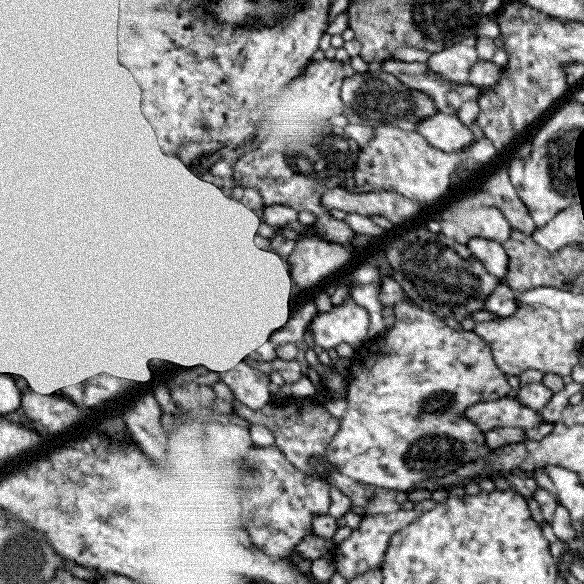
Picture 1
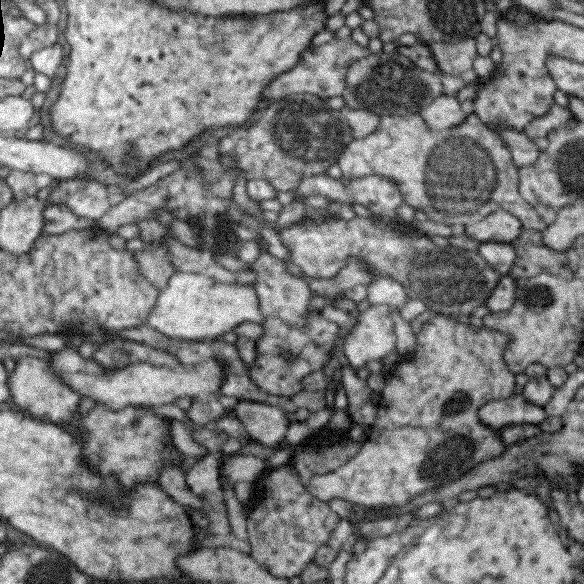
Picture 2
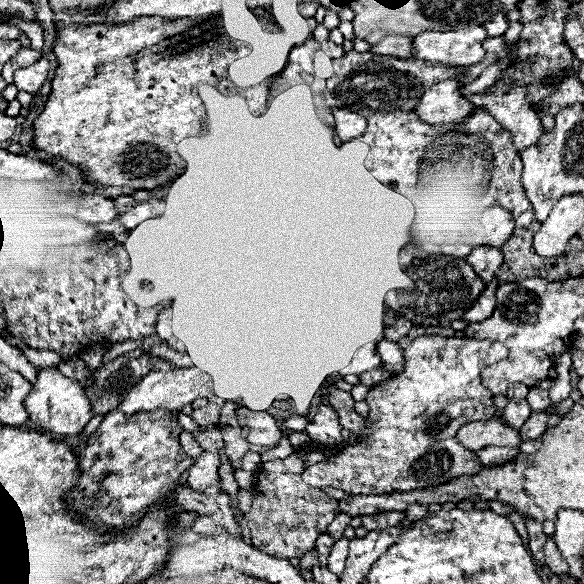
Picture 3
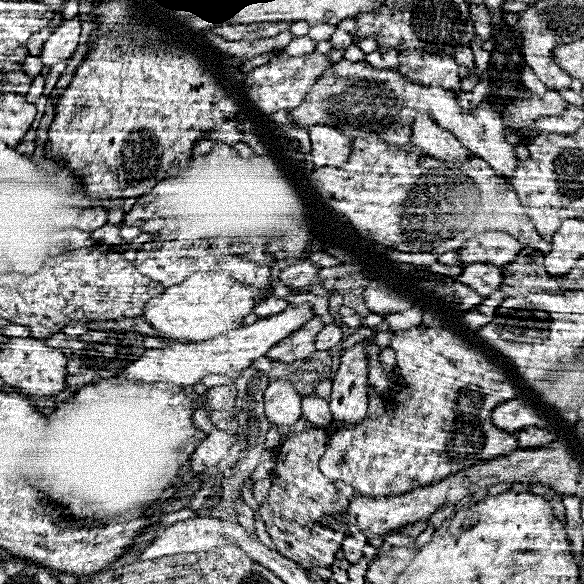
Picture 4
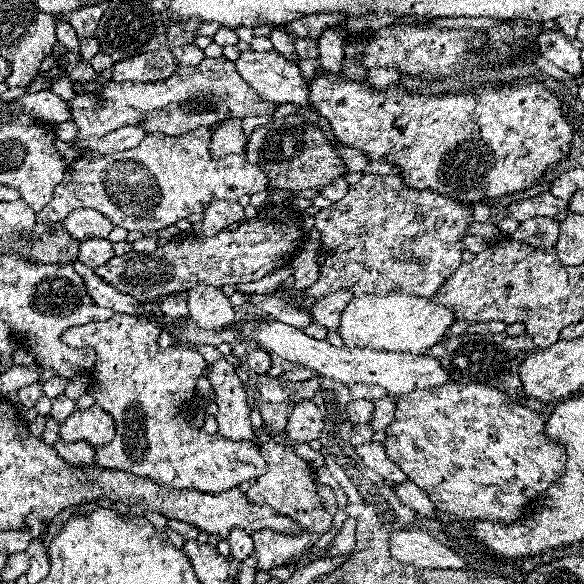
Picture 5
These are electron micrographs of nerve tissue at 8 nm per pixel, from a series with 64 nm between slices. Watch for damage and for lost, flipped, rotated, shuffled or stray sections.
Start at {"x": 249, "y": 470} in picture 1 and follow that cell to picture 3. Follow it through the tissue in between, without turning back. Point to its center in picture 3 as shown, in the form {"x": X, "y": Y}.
{"x": 288, "y": 513}

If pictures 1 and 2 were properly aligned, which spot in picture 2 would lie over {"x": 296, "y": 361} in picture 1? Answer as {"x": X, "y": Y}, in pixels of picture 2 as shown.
{"x": 325, "y": 390}

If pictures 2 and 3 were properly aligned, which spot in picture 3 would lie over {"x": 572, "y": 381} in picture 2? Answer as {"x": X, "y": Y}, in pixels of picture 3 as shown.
{"x": 553, "y": 398}

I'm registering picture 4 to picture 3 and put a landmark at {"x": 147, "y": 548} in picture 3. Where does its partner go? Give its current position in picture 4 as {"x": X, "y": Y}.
{"x": 138, "y": 527}

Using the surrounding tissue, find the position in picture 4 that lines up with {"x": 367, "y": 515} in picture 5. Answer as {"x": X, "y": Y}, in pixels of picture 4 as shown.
{"x": 230, "y": 503}

